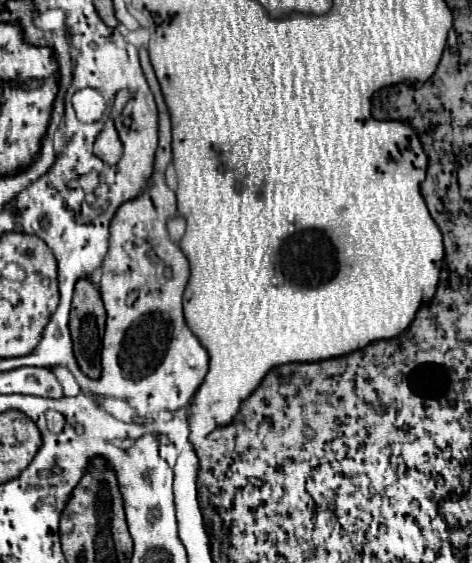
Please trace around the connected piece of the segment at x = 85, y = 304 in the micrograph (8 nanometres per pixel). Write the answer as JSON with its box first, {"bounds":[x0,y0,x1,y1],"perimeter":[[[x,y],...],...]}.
{"bounds":[70,278,106,378],"perimeter":[[[82,278],[76,284],[74,298],[72,298],[72,312],[70,312],[70,334],[74,342],[74,356],[80,364],[80,370],[88,378],[100,376],[100,348],[102,348],[102,336],[106,326],[106,310],[102,304],[100,290],[92,284],[90,278]]]}

